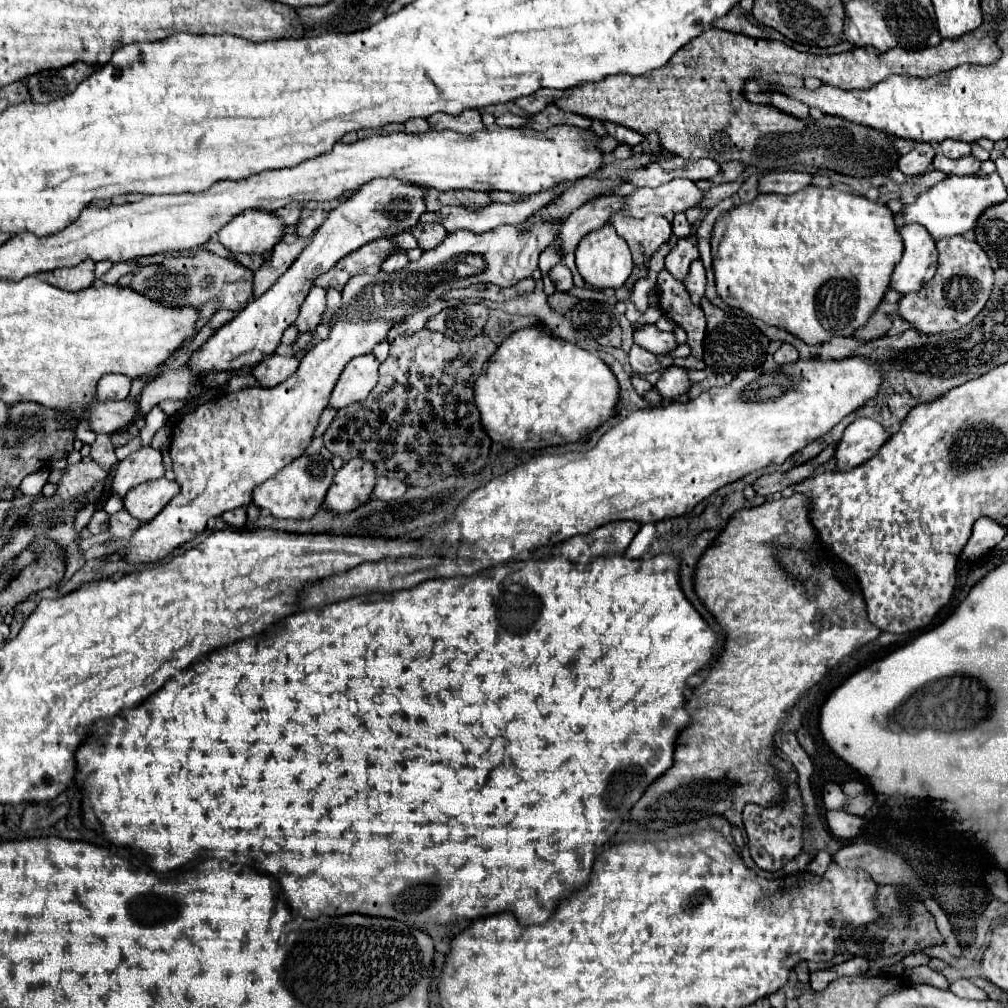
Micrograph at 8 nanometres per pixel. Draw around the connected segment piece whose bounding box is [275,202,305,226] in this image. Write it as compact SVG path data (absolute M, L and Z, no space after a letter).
M291 202L289 206L285 206L285 208L277 210L275 214L277 214L279 218L283 218L283 220L285 220L285 224L289 226L289 224L297 224L297 220L299 220L299 216L301 216L301 210L303 210L303 208L305 208L305 204Z

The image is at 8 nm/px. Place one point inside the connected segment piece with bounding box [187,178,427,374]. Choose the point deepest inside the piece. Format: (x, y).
(386, 207)

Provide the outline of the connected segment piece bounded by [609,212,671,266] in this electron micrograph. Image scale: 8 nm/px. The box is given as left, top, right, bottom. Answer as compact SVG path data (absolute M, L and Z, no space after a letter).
M613 212L609 222L615 226L617 234L629 244L633 264L637 266L647 264L649 256L653 256L653 252L671 236L671 224L657 214L649 214L637 220L625 212Z

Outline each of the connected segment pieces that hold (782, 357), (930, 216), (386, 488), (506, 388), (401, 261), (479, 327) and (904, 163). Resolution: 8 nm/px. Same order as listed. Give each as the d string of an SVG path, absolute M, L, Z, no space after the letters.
M781 344L781 348L773 354L773 358L777 364L789 364L793 360L799 360L799 352L791 344Z
M997 172L993 174L967 174L967 176L947 176L943 182L923 192L915 202L907 204L903 210L905 224L917 222L929 230L929 234L939 240L945 236L959 236L975 230L979 216L995 204L1007 198L1007 186Z
M377 478L377 486L373 490L373 496L379 500L399 500L407 492L407 484L401 480L389 480L389 478Z
M531 326L513 332L497 348L493 358L489 358L485 370L477 378L475 398L477 408L481 410L481 424L495 442L517 450L539 450L545 446L579 442L583 436L607 422L613 416L619 400L619 384L615 374L597 354Z
M395 252L391 254L389 258L385 258L385 262L381 264L381 270L385 272L395 272L395 270L401 270L407 266L407 258L405 258L405 252Z
M461 304L457 308L445 308L437 316L427 320L427 328L441 332L443 336L463 342L483 332L489 310L485 304Z
M919 142L909 154L901 156L899 162L897 162L897 168L903 172L903 174L923 174L931 168L933 164L933 158L935 158L935 150L931 144L923 144Z

